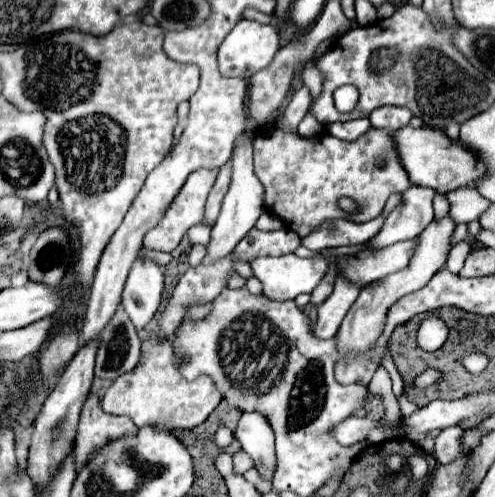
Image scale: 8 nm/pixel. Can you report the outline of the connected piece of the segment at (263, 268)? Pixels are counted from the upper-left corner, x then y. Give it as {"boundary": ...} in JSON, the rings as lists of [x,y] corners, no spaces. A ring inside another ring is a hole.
{"boundary":[[[294,253],[282,257],[256,257],[250,263],[254,277],[264,285],[264,295],[274,301],[288,301],[300,293],[312,293],[328,269],[324,257],[300,259]]]}

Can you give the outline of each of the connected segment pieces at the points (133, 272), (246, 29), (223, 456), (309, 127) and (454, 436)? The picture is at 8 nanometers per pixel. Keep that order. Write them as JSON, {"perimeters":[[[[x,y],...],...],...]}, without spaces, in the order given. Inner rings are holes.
{"perimeters":[[[[138,257],[130,269],[122,291],[122,305],[134,327],[142,331],[160,307],[164,287],[164,269],[150,257]]],[[[242,19],[236,23],[236,27],[226,35],[224,43],[218,47],[218,67],[224,77],[242,77],[248,79],[256,71],[268,67],[268,63],[274,59],[276,51],[280,49],[280,37],[278,31],[272,25],[262,25],[258,21]]],[[[221,453],[215,459],[214,465],[216,465],[216,469],[218,469],[224,477],[228,477],[228,475],[232,473],[232,456],[227,455],[227,453]]],[[[310,113],[298,125],[298,135],[302,135],[302,137],[314,137],[314,135],[320,135],[322,131],[324,131],[324,127]]],[[[456,425],[440,431],[440,435],[436,437],[436,447],[434,447],[434,457],[438,459],[438,463],[446,465],[462,453],[462,447],[460,447],[460,435],[462,433],[464,431]]]]}

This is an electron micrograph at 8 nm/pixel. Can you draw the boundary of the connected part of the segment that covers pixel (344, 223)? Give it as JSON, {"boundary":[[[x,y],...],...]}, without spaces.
{"boundary":[[[378,215],[376,219],[366,223],[354,223],[348,219],[332,219],[320,225],[308,237],[304,237],[302,245],[314,253],[318,253],[320,249],[362,245],[380,231],[384,219],[386,219],[384,215]]]}

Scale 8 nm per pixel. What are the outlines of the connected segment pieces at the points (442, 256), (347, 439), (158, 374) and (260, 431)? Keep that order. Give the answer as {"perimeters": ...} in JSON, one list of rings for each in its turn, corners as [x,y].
{"perimeters":[[[[446,215],[444,219],[440,221],[432,221],[422,233],[420,233],[420,243],[408,263],[408,267],[404,267],[402,271],[396,271],[380,281],[374,281],[372,285],[366,285],[358,299],[354,301],[354,305],[350,307],[350,311],[346,313],[338,333],[336,333],[336,347],[338,347],[338,353],[340,353],[340,361],[336,363],[336,381],[340,385],[352,385],[352,383],[358,383],[358,385],[368,385],[374,371],[380,367],[378,361],[374,361],[372,357],[368,357],[368,353],[372,351],[374,343],[378,341],[382,329],[384,329],[384,321],[386,321],[386,315],[388,315],[388,309],[400,299],[404,297],[406,293],[412,293],[412,291],[418,291],[420,287],[424,287],[432,275],[444,267],[446,259],[448,259],[448,251],[450,251],[450,237],[452,237],[452,231],[454,231],[456,223],[452,221],[450,215]]],[[[348,417],[342,425],[332,429],[332,435],[340,445],[354,445],[358,441],[364,441],[368,437],[368,433],[372,429],[376,429],[378,425],[380,425],[380,421],[362,419],[362,417]]],[[[154,335],[144,339],[142,349],[146,361],[132,373],[118,377],[102,399],[102,409],[110,415],[126,415],[136,425],[168,425],[170,429],[194,427],[206,421],[206,417],[218,407],[222,395],[216,391],[214,381],[206,375],[186,381],[174,365],[172,345],[168,341],[158,343]]],[[[244,413],[238,421],[234,437],[240,441],[242,449],[252,457],[260,479],[272,481],[276,467],[274,435],[266,417],[260,413]]]]}

